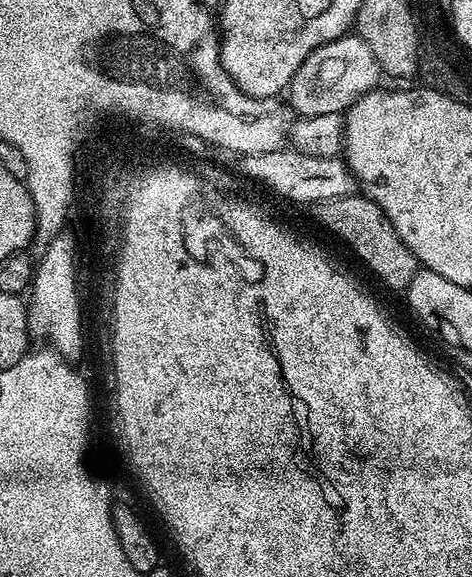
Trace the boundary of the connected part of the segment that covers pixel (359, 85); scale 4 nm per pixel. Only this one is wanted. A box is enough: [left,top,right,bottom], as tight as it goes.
[288,33,380,118]

